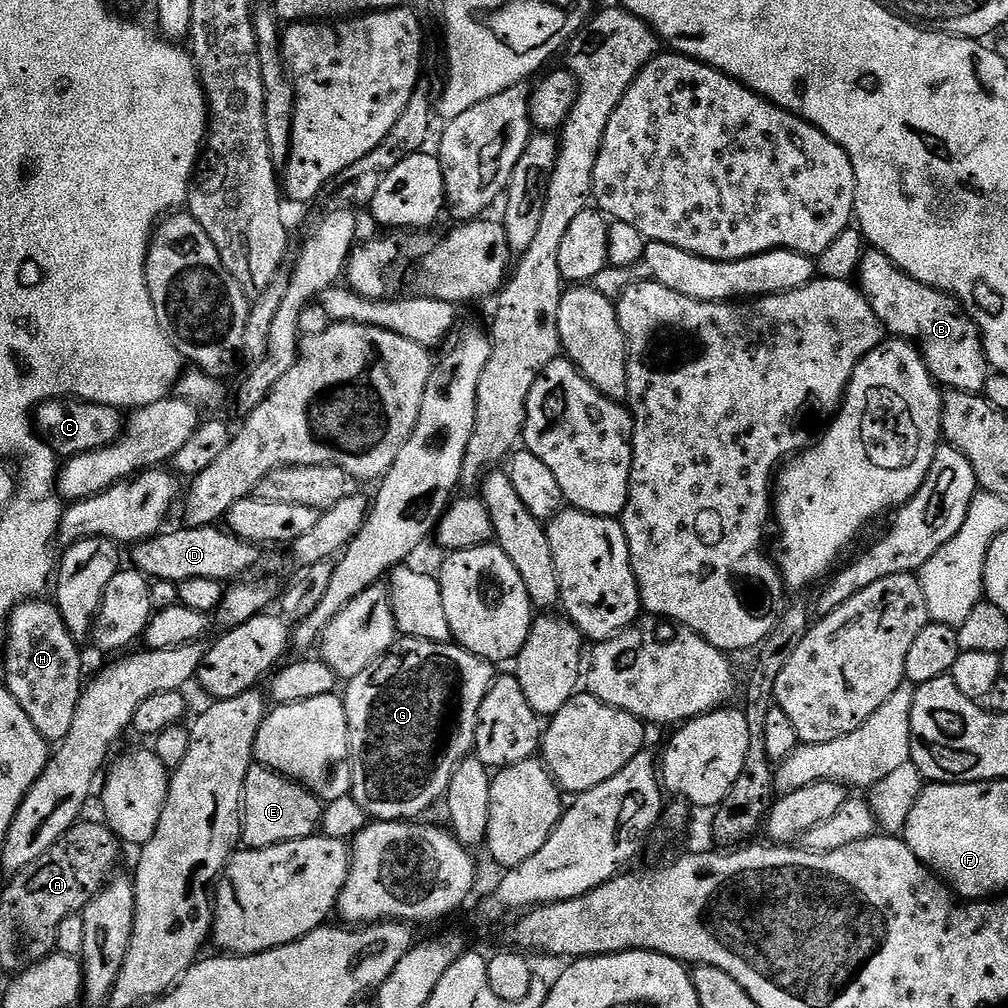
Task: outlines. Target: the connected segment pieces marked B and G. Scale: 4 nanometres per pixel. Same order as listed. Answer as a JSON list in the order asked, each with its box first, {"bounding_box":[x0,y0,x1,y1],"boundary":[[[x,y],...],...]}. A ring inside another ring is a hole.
[{"bounding_box":[858,250,990,393],"boundary":[[[875,250],[865,251],[863,258],[860,259],[858,287],[870,302],[881,325],[887,331],[889,328],[892,331],[889,333],[893,337],[907,340],[920,349],[920,355],[926,362],[928,373],[932,375],[932,379],[937,385],[953,392],[983,393],[990,375],[988,356],[984,353],[984,342],[980,338],[980,329],[973,324],[967,312],[957,304],[954,297],[910,278],[901,268],[894,266],[894,262],[890,262],[890,258],[886,258],[886,254]]]},{"bounding_box":[342,638,497,822],"boundary":[[[400,638],[383,656],[379,656],[373,664],[366,666],[366,670],[362,670],[362,674],[353,676],[347,681],[348,689],[342,692],[342,699],[348,719],[348,747],[352,761],[352,790],[350,794],[354,798],[354,802],[358,802],[358,806],[362,806],[362,810],[369,818],[376,822],[381,820],[412,822],[423,817],[420,815],[439,796],[441,799],[447,793],[450,778],[456,767],[473,755],[476,747],[476,731],[478,730],[478,710],[482,710],[482,698],[486,698],[492,681],[496,679],[497,675],[497,669],[489,661],[470,654],[455,642],[439,644],[433,640]]]}]

